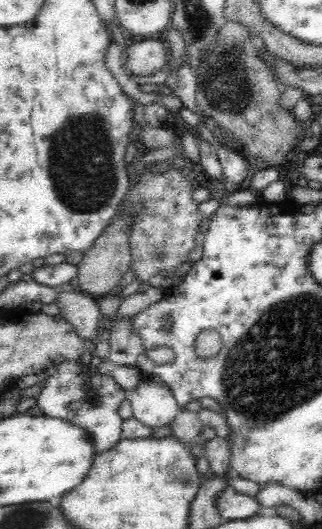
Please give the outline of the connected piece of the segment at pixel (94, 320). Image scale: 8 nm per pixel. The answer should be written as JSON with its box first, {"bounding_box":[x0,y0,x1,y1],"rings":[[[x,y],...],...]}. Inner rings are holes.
{"bounding_box":[57,290,101,345],"rings":[[[60,290],[57,305],[60,308],[64,320],[72,325],[73,330],[76,330],[77,335],[79,335],[83,342],[86,340],[96,345],[101,316],[97,300],[88,294],[84,294],[84,292],[76,292],[75,290],[72,292],[64,292]]]}

